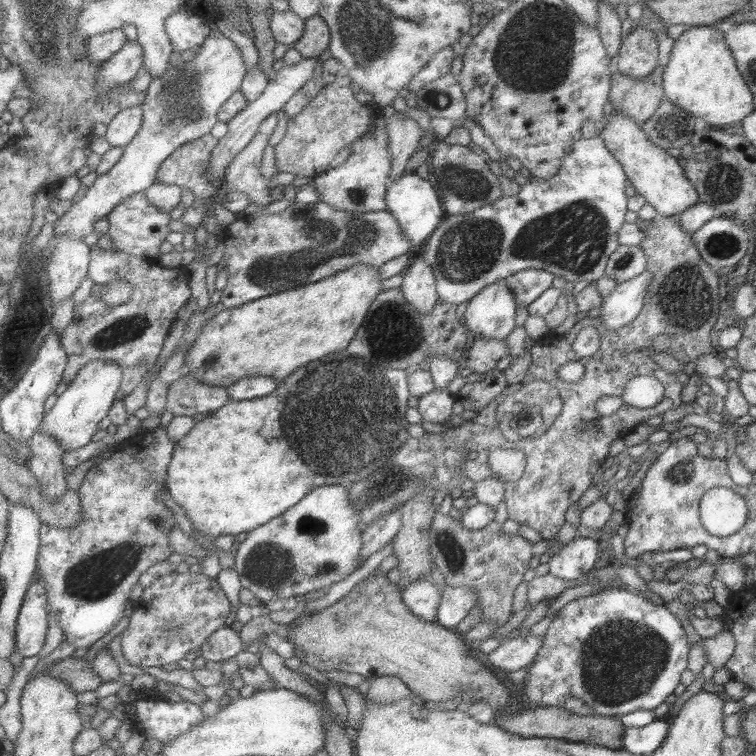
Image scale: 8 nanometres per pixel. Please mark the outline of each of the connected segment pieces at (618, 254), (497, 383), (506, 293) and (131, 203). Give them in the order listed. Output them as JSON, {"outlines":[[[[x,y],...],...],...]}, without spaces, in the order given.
{"outlines":[[[[619,245],[607,259],[604,275],[618,283],[645,271],[647,258],[640,246]]],[[[493,368],[486,372],[479,381],[465,384],[455,396],[465,409],[478,412],[490,400],[493,400],[506,385],[502,371]]],[[[504,281],[485,286],[468,302],[463,318],[475,338],[503,340],[513,330],[516,296]]],[[[145,190],[126,198],[120,205],[117,205],[117,208],[112,213],[108,214],[107,219],[109,221],[107,235],[111,238],[115,251],[154,261],[161,254],[159,246],[169,236],[173,222],[169,212],[165,212],[165,210],[155,206],[153,202],[149,202]]]]}

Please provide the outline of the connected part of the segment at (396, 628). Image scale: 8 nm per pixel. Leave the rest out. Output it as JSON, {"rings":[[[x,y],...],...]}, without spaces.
{"rings":[[[385,574],[371,576],[339,601],[319,611],[303,611],[300,616],[289,624],[287,641],[294,644],[295,657],[320,672],[328,670],[355,672],[369,680],[376,677],[397,676],[413,692],[419,701],[449,702],[464,696],[464,702],[458,705],[463,709],[473,702],[487,702],[494,712],[507,710],[509,692],[505,690],[503,681],[497,680],[489,668],[473,658],[469,644],[453,629],[443,626],[439,622],[427,621],[413,613],[403,599],[403,590],[398,584],[391,584]]]}

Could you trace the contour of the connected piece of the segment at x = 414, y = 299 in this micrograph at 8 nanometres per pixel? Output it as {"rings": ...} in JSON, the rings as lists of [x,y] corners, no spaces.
{"rings":[[[422,255],[407,268],[400,288],[421,314],[432,314],[440,301],[435,270]]]}

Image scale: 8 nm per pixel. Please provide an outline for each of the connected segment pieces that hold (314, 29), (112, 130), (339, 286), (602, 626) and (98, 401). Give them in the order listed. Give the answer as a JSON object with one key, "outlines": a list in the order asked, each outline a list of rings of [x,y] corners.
{"outlines":[[[[315,15],[306,20],[304,37],[294,47],[304,58],[318,59],[318,56],[330,48],[331,42],[332,32],[328,23],[321,15]]],[[[142,106],[125,108],[108,126],[105,139],[113,146],[126,147],[144,123]]],[[[361,264],[307,286],[271,294],[237,308],[222,309],[218,316],[205,324],[203,331],[191,345],[187,353],[188,372],[205,384],[226,387],[245,377],[287,378],[303,364],[319,360],[327,354],[348,350],[349,344],[353,342],[365,318],[368,317],[373,302],[383,292],[382,286],[381,268]]],[[[610,586],[596,594],[567,602],[567,604],[559,609],[557,615],[551,619],[541,639],[542,644],[539,648],[538,656],[535,656],[531,665],[527,666],[525,669],[525,680],[523,680],[523,686],[521,686],[523,697],[527,697],[532,707],[561,706],[561,703],[563,703],[567,697],[575,697],[585,702],[591,710],[595,710],[595,715],[606,717],[629,714],[629,712],[633,712],[633,710],[654,710],[655,707],[665,701],[665,698],[667,698],[669,694],[673,693],[675,686],[679,684],[679,676],[681,672],[687,668],[687,658],[690,650],[685,640],[686,636],[680,620],[667,610],[663,604],[659,605],[653,602],[653,600],[640,598],[637,596],[637,593],[627,590],[623,591],[616,586]]],[[[96,360],[88,362],[77,378],[72,380],[67,390],[60,394],[55,405],[47,411],[43,423],[39,425],[39,433],[49,434],[59,438],[65,450],[77,450],[93,441],[93,436],[99,430],[101,420],[111,413],[117,400],[117,392],[121,392],[124,370],[119,362]]]]}

